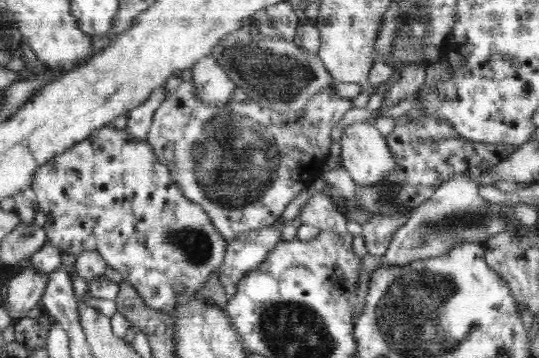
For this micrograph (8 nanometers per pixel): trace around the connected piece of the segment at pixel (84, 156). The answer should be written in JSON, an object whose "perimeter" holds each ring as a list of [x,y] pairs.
{"perimeter":[[[113,124],[100,127],[100,129],[94,129],[90,137],[76,143],[76,145],[72,145],[72,147],[68,147],[64,153],[60,153],[60,155],[54,157],[47,165],[39,168],[36,171],[34,180],[32,180],[31,188],[36,194],[36,201],[39,204],[38,208],[47,217],[43,229],[48,235],[48,242],[64,253],[64,255],[71,254],[77,256],[82,251],[98,251],[107,265],[110,265],[112,269],[116,269],[118,273],[121,273],[123,280],[133,285],[134,289],[137,289],[138,296],[142,297],[142,300],[152,310],[174,315],[178,304],[177,298],[183,294],[194,296],[195,294],[202,293],[204,285],[210,281],[210,275],[216,269],[219,269],[224,261],[227,242],[222,238],[219,230],[212,224],[210,216],[205,213],[205,210],[200,205],[197,205],[194,201],[190,201],[190,199],[182,195],[178,185],[175,185],[170,171],[166,168],[166,165],[163,165],[155,157],[154,150],[147,140],[133,139],[127,133],[127,130],[117,130]]]}

